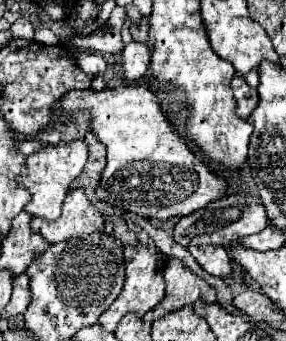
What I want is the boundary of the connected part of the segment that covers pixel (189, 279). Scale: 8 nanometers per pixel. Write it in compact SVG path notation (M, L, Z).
M168 258L166 270L164 270L164 280L166 280L166 296L164 300L148 310L142 318L144 322L154 322L156 318L180 310L186 304L194 304L198 298L206 302L214 302L216 294L210 284L206 284L200 276L192 274L190 268L186 268L178 258Z

